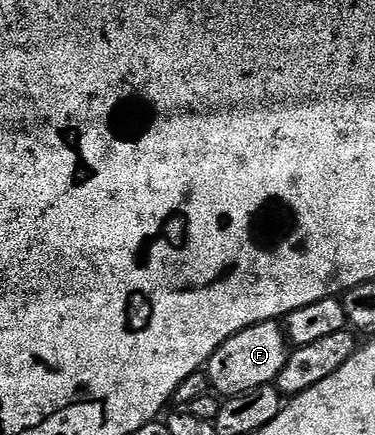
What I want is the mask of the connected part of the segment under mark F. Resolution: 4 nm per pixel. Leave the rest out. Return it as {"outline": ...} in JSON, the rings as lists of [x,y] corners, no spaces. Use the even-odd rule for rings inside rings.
{"outline":[[[278,321],[256,323],[225,341],[210,356],[204,366],[204,372],[210,379],[210,388],[223,398],[235,397],[238,393],[252,391],[256,387],[275,384],[284,371],[292,349],[288,344],[285,328]]]}

